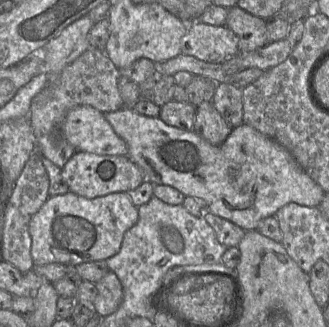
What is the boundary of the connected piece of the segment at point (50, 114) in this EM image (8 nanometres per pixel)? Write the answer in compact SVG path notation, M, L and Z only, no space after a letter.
M90 47L59 75L48 76L48 84L31 102L28 119L36 141L36 151L42 157L62 168L77 151L65 138L63 125L69 110L76 106L88 105L102 113L122 109L124 102L118 90L120 71L103 49Z

